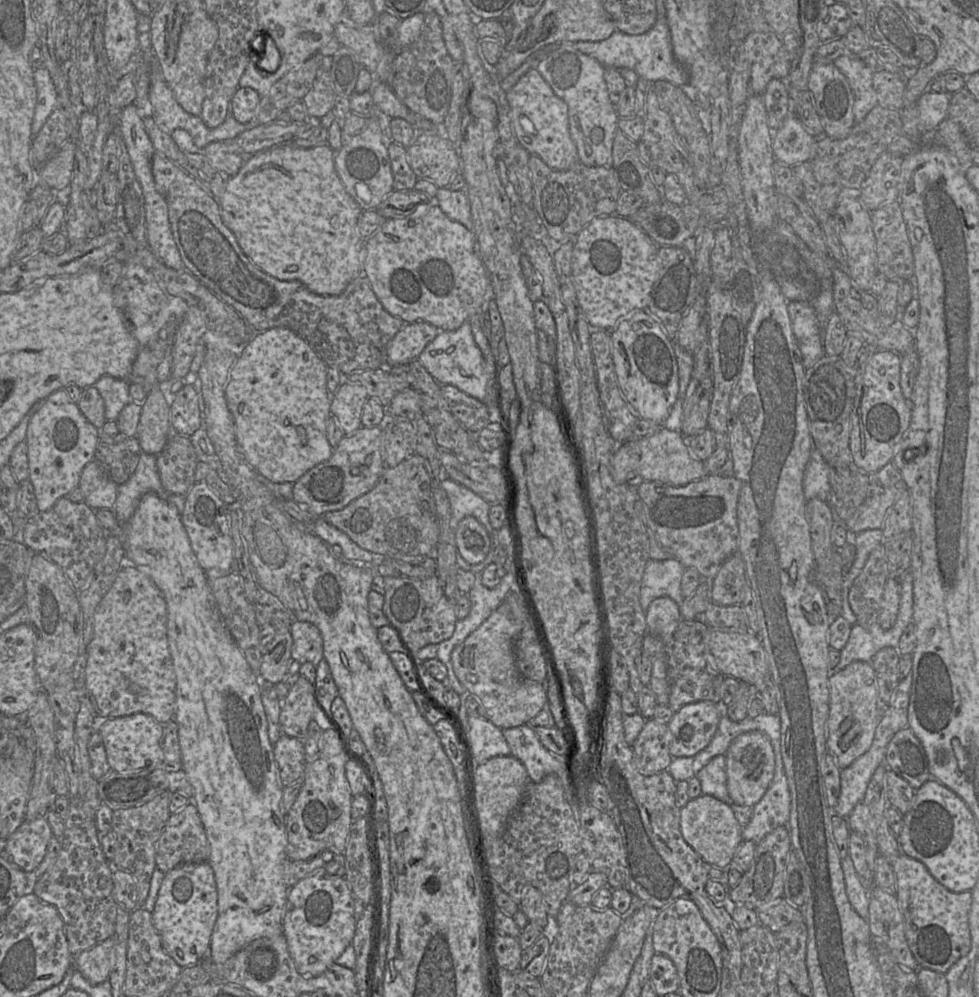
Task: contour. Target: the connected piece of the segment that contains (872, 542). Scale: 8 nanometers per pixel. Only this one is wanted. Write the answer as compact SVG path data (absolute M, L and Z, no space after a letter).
M867 529L850 534L847 543L852 543L856 548L856 555L850 569L845 573L842 582L842 597L848 597L849 590L863 569L870 552L884 541L881 529Z

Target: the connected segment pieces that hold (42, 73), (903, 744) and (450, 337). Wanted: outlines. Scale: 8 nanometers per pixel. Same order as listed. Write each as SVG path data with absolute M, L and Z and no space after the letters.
M41 66L34 70L37 101L31 125L33 137L36 136L47 119L58 106L58 94L48 70Z
M910 727L899 730L889 742L885 765L915 790L932 779L925 750Z
M469 321L452 331L441 331L421 352L418 361L440 385L453 385L484 403L487 378L481 350L474 341Z

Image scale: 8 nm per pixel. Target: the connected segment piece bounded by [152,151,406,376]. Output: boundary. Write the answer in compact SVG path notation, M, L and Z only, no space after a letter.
M155 151L152 157L152 173L157 191L165 198L168 206L168 217L171 225L174 240L177 248L180 252L182 262L184 263L186 271L195 276L203 285L205 285L216 297L232 306L240 316L247 322L247 324L257 332L262 332L270 328L284 327L289 328L304 339L309 346L317 353L317 355L326 363L328 367L336 368L342 376L349 376L353 373L373 370L386 366L386 347L391 339L400 331L400 329L406 324L400 318L391 315L385 310L382 303L379 301L374 291L372 290L370 283L364 275L361 275L352 280L346 289L336 296L323 296L311 292L302 282L283 281L270 276L269 274L260 270L255 266L250 259L241 250L235 235L233 232L224 224L218 201L205 189L203 188L192 176L186 173L183 169L178 167L174 162L170 161L163 154Z

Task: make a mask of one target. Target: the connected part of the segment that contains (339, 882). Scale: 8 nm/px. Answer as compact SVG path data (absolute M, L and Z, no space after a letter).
M324 868L301 879L288 890L287 902L282 918L282 933L287 941L288 951L296 969L304 978L322 974L351 945L356 920L351 889L344 877L330 875Z

